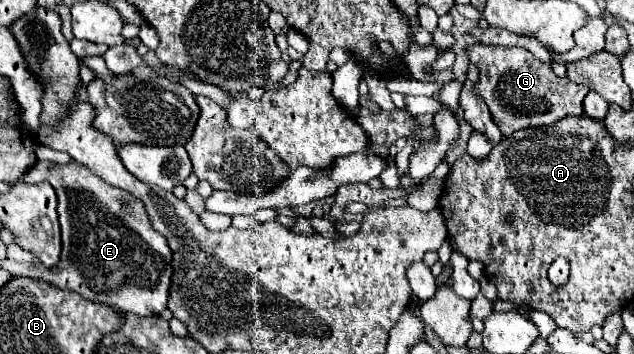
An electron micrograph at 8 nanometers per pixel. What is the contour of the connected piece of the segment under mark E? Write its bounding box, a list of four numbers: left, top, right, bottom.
[26,160,172,316]

